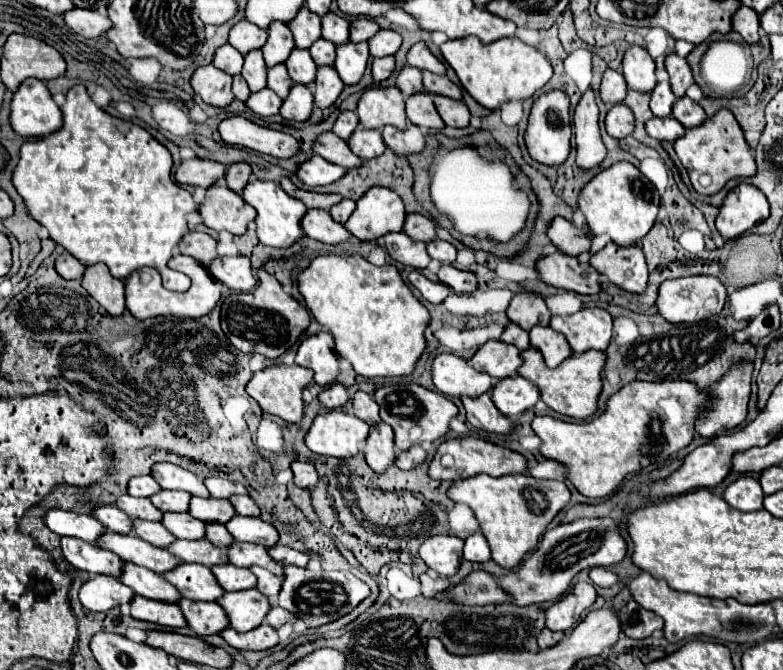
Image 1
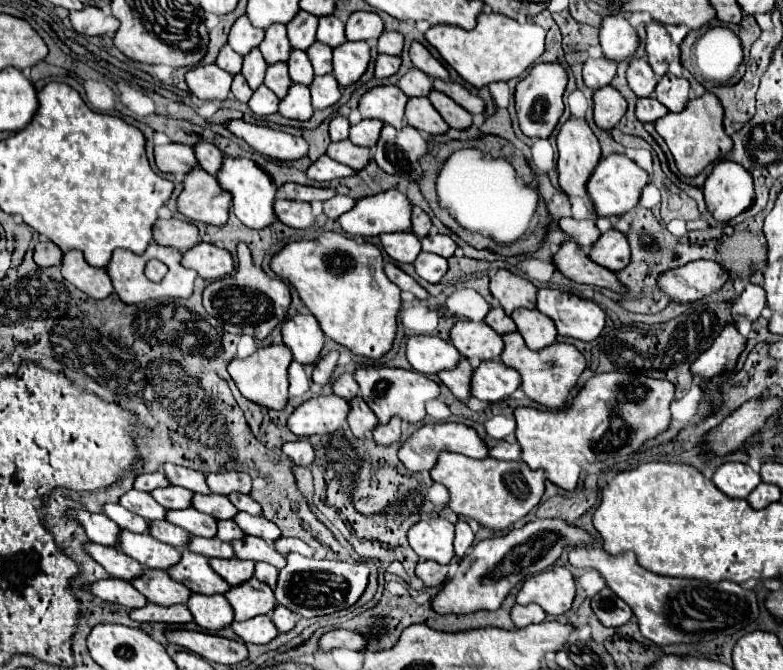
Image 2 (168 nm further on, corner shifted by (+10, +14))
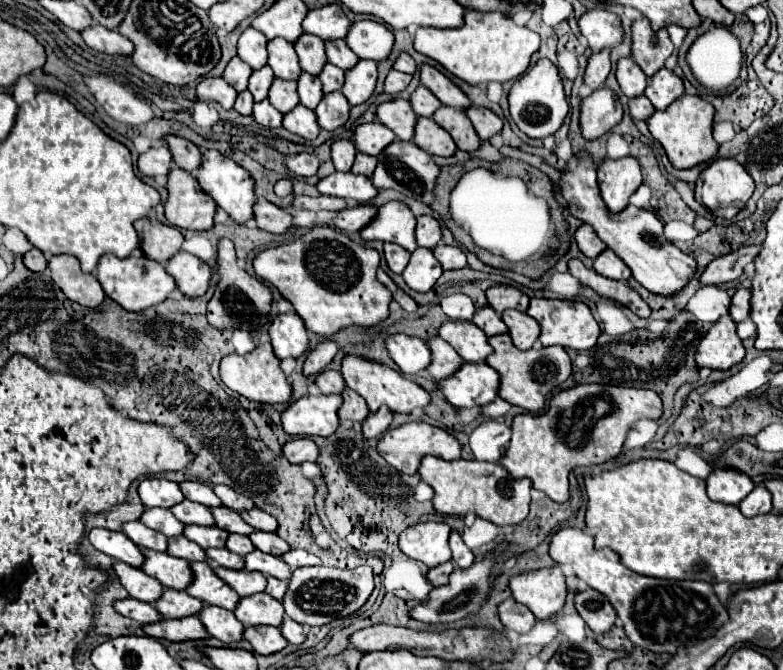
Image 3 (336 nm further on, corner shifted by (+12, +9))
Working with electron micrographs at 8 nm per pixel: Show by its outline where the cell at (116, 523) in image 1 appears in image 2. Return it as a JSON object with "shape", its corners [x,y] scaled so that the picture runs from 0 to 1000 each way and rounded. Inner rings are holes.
{"shape":[[[137,751],[134,754],[134,769],[139,775],[144,775],[155,790],[165,790],[170,796],[188,796],[190,793],[190,781],[183,772],[178,772],[178,769],[162,763],[162,760],[157,760],[155,754]]]}

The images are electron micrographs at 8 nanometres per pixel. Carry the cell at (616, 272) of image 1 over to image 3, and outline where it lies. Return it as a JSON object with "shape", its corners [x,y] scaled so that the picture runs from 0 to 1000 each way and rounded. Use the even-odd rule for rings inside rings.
{"shape":[[[770,373],[760,388],[757,388],[757,403],[773,415],[783,415],[783,418],[801,418],[806,412],[806,403],[801,400],[801,394],[785,382],[783,373]]]}

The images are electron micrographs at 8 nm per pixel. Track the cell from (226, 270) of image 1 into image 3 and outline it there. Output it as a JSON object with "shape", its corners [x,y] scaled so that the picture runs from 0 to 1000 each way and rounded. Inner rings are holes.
{"shape":[[[241,376],[223,379],[211,403],[226,418],[226,430],[239,442],[259,442],[269,424],[267,394]]]}

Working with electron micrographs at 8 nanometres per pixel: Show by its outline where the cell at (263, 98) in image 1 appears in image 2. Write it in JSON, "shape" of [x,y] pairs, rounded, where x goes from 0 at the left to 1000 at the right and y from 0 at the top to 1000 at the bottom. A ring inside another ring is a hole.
{"shape":[[[333,127],[333,130],[323,139],[323,145],[321,145],[321,151],[318,151],[321,166],[323,166],[326,172],[331,172],[331,175],[341,175],[341,172],[354,169],[354,157],[356,157],[356,148],[354,148],[351,139],[346,139],[338,127]]]}

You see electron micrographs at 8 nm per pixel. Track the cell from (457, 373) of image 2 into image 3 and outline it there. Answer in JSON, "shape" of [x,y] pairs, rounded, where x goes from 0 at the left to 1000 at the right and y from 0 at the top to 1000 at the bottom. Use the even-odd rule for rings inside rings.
{"shape":[[[561,501],[545,507],[545,513],[550,516],[550,528],[553,528],[553,540],[550,540],[550,546],[548,546],[545,552],[550,555],[553,567],[561,573],[563,567],[579,561],[579,558],[589,549],[591,537],[589,537],[589,531],[586,531],[568,507],[563,507]]]}

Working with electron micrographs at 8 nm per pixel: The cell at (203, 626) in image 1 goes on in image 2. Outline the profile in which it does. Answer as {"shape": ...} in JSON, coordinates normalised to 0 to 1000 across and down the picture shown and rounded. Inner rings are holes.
{"shape":[[[244,888],[239,897],[249,930],[264,942],[280,942],[298,930],[298,909],[285,888]]]}

